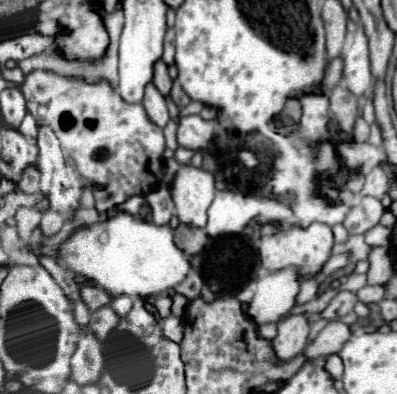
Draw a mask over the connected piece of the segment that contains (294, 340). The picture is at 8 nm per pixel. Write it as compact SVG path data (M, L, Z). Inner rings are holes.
M290 315L278 323L278 335L272 339L272 347L280 361L288 361L300 355L308 343L310 323L306 315Z

